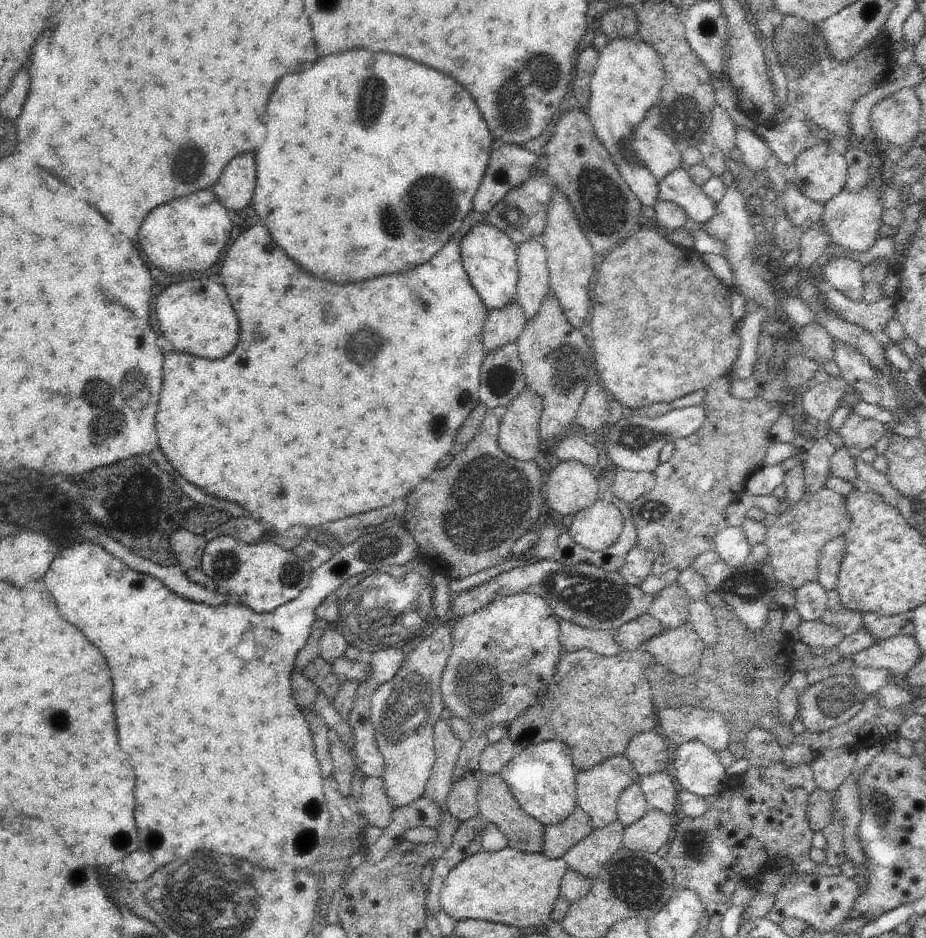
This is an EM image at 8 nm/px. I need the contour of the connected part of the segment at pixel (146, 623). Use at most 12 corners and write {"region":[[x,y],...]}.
{"region":[[371,530],[267,613],[80,544],[43,576],[114,680],[144,882],[196,850],[314,873],[290,680]]}

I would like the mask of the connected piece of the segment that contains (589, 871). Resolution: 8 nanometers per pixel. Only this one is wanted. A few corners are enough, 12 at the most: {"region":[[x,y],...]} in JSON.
{"region":[[614,820],[564,854],[567,869],[593,882],[623,847]]}

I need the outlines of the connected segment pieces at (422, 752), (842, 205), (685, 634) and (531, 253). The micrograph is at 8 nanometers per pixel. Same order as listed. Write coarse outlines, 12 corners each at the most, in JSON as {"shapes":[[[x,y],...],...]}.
{"shapes":[[[441,621],[370,696],[395,809],[422,798],[435,764],[440,684]],[[869,179],[825,203],[824,233],[855,255],[878,240],[885,186]],[[690,621],[639,649],[676,676],[695,674],[707,648]],[[543,241],[518,251],[516,301],[531,321],[551,290]]]}

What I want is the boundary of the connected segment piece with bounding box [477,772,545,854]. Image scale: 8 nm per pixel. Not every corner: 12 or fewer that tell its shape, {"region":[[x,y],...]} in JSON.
{"region":[[502,772],[484,774],[479,815],[510,848],[542,853],[544,826],[516,801]]}

